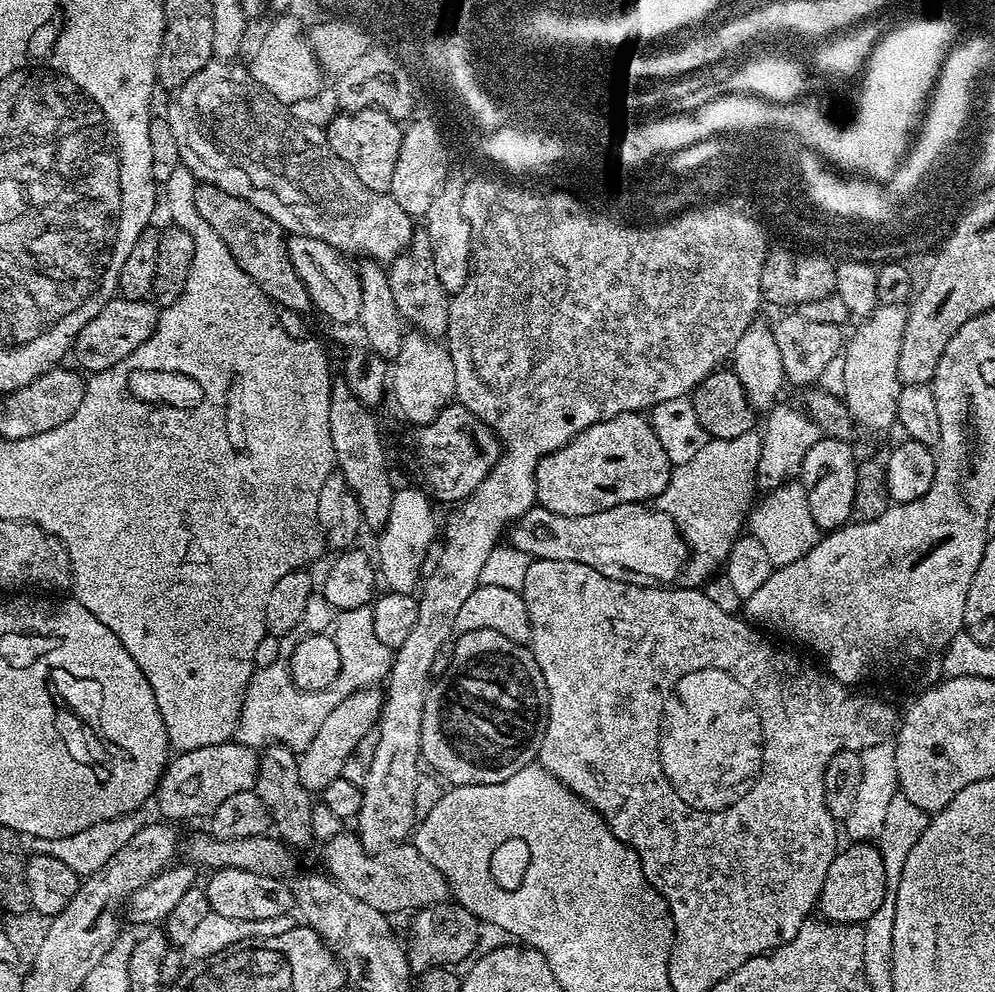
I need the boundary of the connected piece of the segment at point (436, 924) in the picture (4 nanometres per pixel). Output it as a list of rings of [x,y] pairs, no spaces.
[[[452,900],[417,909],[410,926],[410,942],[407,941],[408,964],[413,973],[427,968],[453,967],[465,962],[477,951],[479,921],[465,907]]]

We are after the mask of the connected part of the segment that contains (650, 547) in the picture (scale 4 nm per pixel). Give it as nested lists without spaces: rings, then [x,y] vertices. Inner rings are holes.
[[[647,503],[619,504],[594,514],[567,516],[533,506],[507,529],[507,543],[538,560],[582,562],[627,584],[668,586],[681,575],[690,549],[674,518]]]

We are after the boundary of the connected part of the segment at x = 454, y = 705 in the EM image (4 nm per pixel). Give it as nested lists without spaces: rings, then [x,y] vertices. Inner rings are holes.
[[[478,629],[470,633],[455,637],[453,654],[450,658],[450,666],[441,676],[435,677],[429,683],[428,692],[424,695],[424,713],[422,714],[422,738],[420,739],[420,754],[425,765],[428,764],[433,773],[441,781],[452,786],[461,784],[493,784],[494,782],[506,782],[510,774],[518,774],[528,764],[537,759],[540,750],[540,741],[544,739],[544,727],[548,721],[548,691],[546,690],[546,678],[542,678],[542,670],[538,662],[532,656],[531,647],[523,644],[515,644],[510,638],[504,637],[497,630]]]

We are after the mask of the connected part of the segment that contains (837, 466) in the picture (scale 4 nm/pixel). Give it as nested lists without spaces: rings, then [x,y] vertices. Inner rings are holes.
[[[825,435],[806,450],[798,480],[804,486],[810,514],[814,514],[814,522],[822,530],[842,528],[853,519],[858,456],[852,453],[852,446],[847,440],[835,440],[833,436]]]

